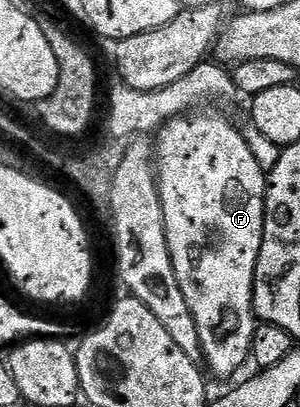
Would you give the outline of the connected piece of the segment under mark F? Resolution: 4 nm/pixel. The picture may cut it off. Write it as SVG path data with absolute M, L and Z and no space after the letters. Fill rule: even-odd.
M189 113L184 117L170 119L156 132L155 142L155 166L157 168L157 188L161 198L161 208L165 218L165 232L167 233L167 245L171 253L171 261L175 269L175 277L179 281L179 289L183 289L183 297L187 297L187 305L191 309L191 317L195 317L195 329L199 329L199 341L201 353L206 368L210 367L217 375L233 375L246 362L251 359L253 350L253 334L259 322L253 314L253 282L257 272L257 258L263 241L263 229L265 228L265 189L267 175L261 171L259 163L255 159L244 134L229 119L221 115L199 115L201 113Z

